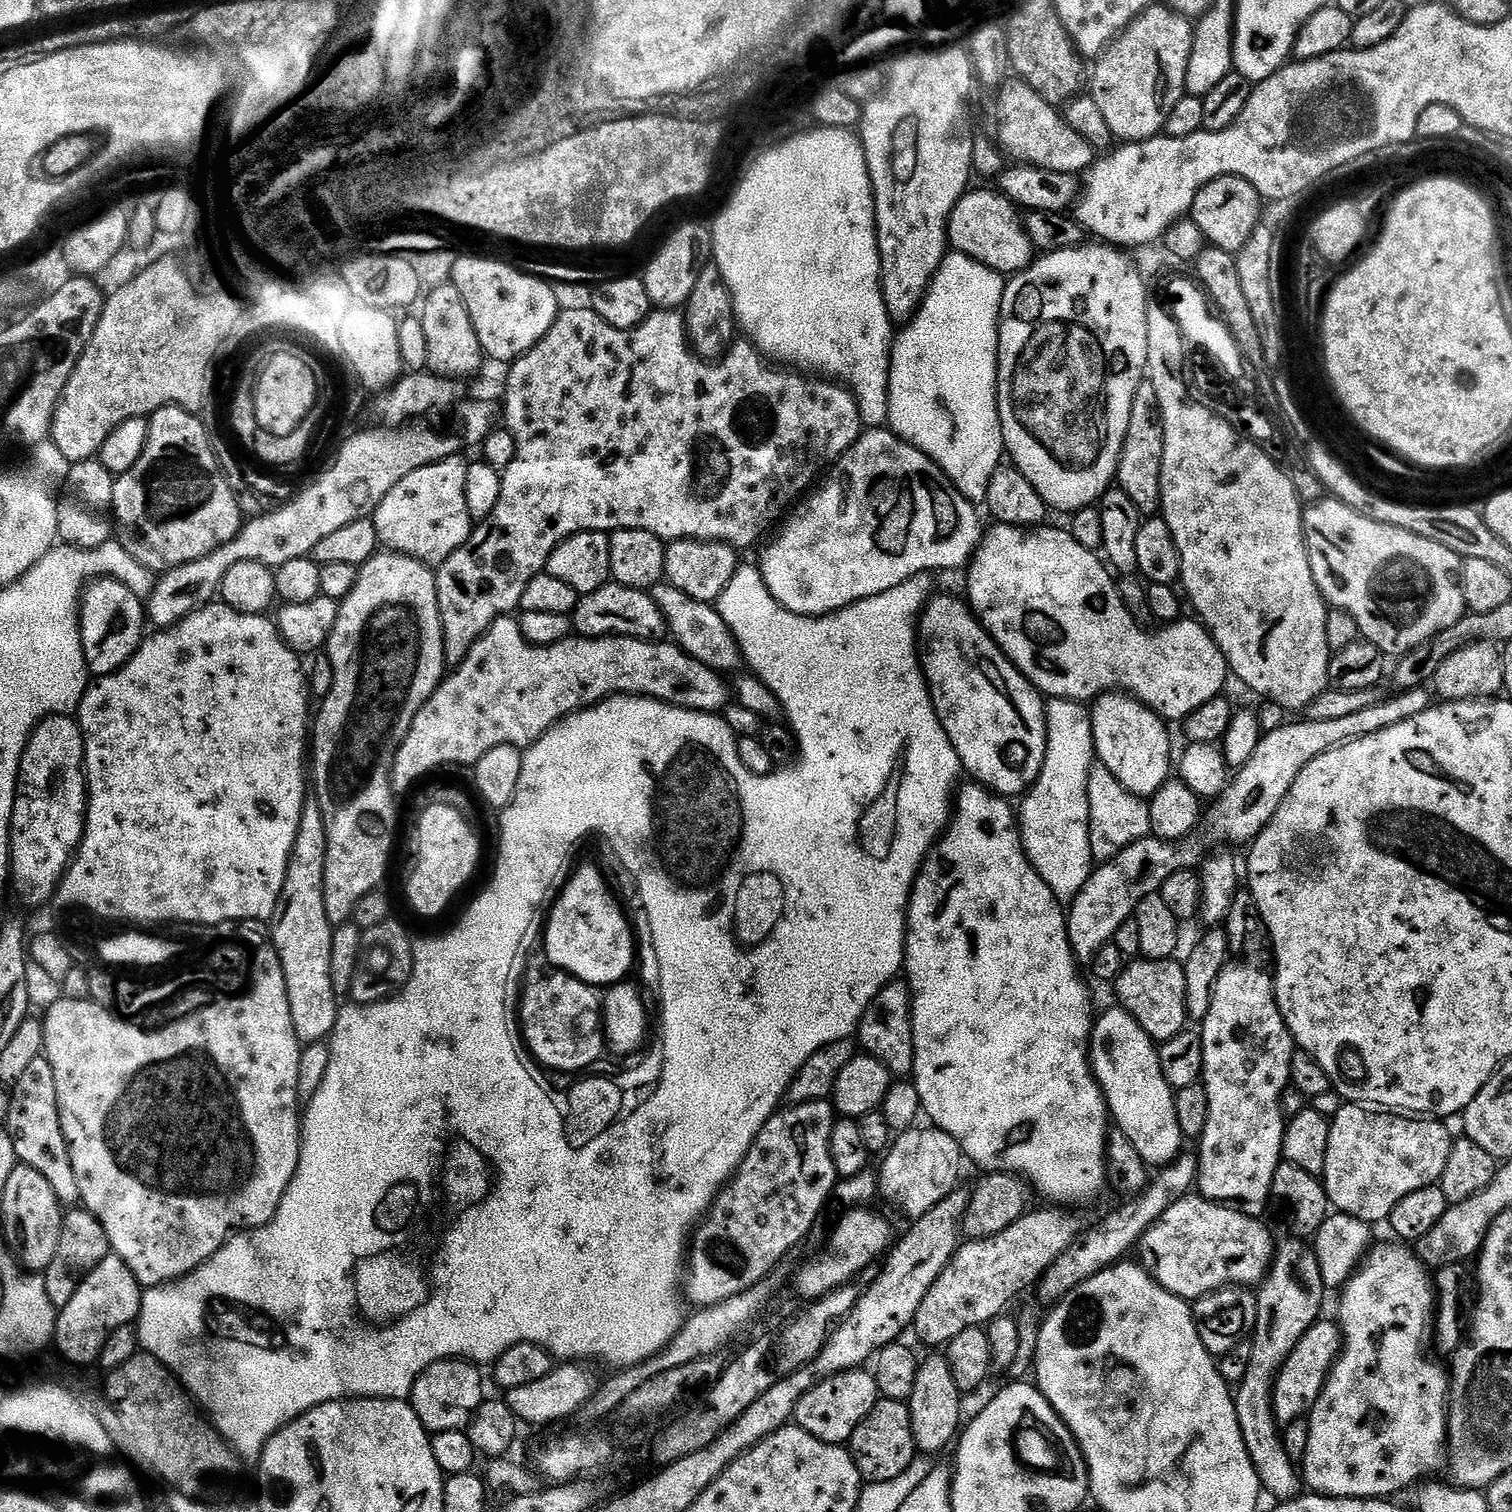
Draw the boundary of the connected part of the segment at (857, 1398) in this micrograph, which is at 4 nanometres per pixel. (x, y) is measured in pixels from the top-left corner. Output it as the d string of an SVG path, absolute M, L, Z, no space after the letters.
M868 1370L837 1372L835 1376L819 1381L796 1404L795 1427L806 1430L814 1438L827 1444L847 1445L854 1430L867 1418L876 1405L878 1393L876 1377Z

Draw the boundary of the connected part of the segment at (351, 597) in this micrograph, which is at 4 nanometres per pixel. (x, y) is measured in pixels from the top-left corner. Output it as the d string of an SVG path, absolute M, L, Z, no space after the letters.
M377 551L372 559L359 565L350 594L339 601L340 609L336 618L338 628L360 628L368 614L384 602L412 602L412 606L420 612L422 628L426 628L426 642L430 644L430 648L436 648L436 664L426 664L426 668L438 668L438 662L446 662L436 572L429 565L416 560L413 556L404 556L401 552Z

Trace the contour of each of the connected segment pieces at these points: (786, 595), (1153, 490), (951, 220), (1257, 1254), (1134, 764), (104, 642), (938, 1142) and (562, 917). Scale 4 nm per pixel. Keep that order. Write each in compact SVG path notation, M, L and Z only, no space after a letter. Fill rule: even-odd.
M887 427L861 431L854 444L827 469L823 480L811 495L791 509L792 517L783 521L784 529L773 538L772 545L758 561L764 585L770 594L783 608L799 616L827 616L847 608L849 604L882 594L920 574L920 528L932 532L936 520L944 520L944 528L948 528L948 512L968 512L968 520L964 520L968 528L964 528L964 536L956 540L952 560L968 548L968 540L979 541L982 535L977 505L966 499L944 471L922 454L922 450L908 444L901 436L895 436ZM900 540L908 544L908 552L888 548L888 544L900 544Z
M1146 378L1140 381L1134 394L1134 406L1130 414L1130 426L1126 430L1124 449L1120 455L1118 487L1130 494L1130 502L1140 508L1141 513L1152 514L1160 508L1160 475L1164 453L1164 426L1160 423L1160 403L1154 386Z
M969 190L948 216L948 242L962 255L1001 274L1023 272L1034 259L1034 247L1025 228L1022 212L1000 190Z
M1199 1194L1182 1196L1173 1199L1171 1206L1145 1232L1138 1245L1139 1259L1164 1289L1189 1302L1229 1286L1256 1286L1268 1275L1274 1255L1274 1241L1264 1222L1246 1215L1239 1207L1208 1200Z
M1109 690L1091 701L1092 713L1092 741L1096 747L1095 759L1122 782L1135 796L1150 798L1170 778L1174 768L1174 756L1172 760L1172 740L1168 737L1169 725L1164 717L1159 716L1152 708L1147 708L1144 703L1135 696L1123 690Z
M107 578L91 581L80 597L80 637L89 673L96 678L108 676L111 672L118 671L126 662L130 662L130 658L140 649L141 642L146 639L144 624L146 625L145 601L138 594L134 594L130 586Z
M913 1126L893 1139L888 1151L883 1153L884 1165L878 1171L878 1188L882 1196L911 1218L919 1218L932 1211L961 1183L960 1143L941 1128L920 1127Z
M584 864L572 876L572 881L564 888L560 901L552 908L552 917L548 920L548 929L544 932L544 948L548 951L549 965L566 972L591 986L611 986L619 984L632 968L632 932L628 929L628 920L620 909L614 893L608 889L604 876L592 864Z

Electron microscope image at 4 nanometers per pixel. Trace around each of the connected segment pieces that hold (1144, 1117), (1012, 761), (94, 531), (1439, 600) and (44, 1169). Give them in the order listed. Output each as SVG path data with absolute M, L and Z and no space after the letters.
M1113 1006L1109 1012L1095 1017L1090 1037L1090 1059L1092 1072L1104 1091L1104 1098L1108 1101L1108 1110L1113 1121L1118 1123L1119 1131L1134 1142L1138 1154L1142 1154L1144 1163L1149 1166L1168 1166L1182 1152L1182 1137L1180 1132L1172 1132L1172 1115L1176 1097L1174 1089L1166 1082L1160 1065L1160 1054L1157 1045L1142 1030L1142 1026L1128 1012L1119 1006Z
M933 595L929 599L928 603L924 606L924 611L918 617L918 652L924 670L927 695L930 697L930 703L934 706L934 710L942 722L942 726L946 730L946 734L950 738L954 750L958 754L961 769L967 775L969 772L972 775L969 777L975 783L983 784L985 788L989 788L997 796L1013 798L1012 796L1018 795L1017 797L1019 797L1021 794L1027 793L1028 789L1035 784L1036 779L1040 777L1042 762L1046 758L1046 742L1048 739L1046 738L1046 718L1044 717L1045 701L1042 699L1041 693L1032 687L1030 681L1016 669L1015 664L1008 659L1005 652L992 641L992 636L980 625L980 619L972 613L972 609L968 607L963 599L955 600L952 596L936 595Z
M99 459L78 460L69 467L58 499L58 536L74 548L97 548L114 536L114 476Z
M1321 498L1309 503L1303 514L1310 570L1320 595L1331 607L1354 614L1361 637L1376 646L1385 657L1403 656L1440 631L1454 626L1466 615L1464 592L1460 589L1462 559L1454 550L1410 530L1372 521L1335 498Z
M41 1054L30 1062L30 1066L26 1066L26 1072L15 1082L10 1095L6 1134L14 1142L17 1161L38 1170L50 1186L54 1186L54 1194L65 1205L75 1205L80 1200L80 1187L74 1174L66 1134L62 1132L54 1066L50 1066L47 1056Z

